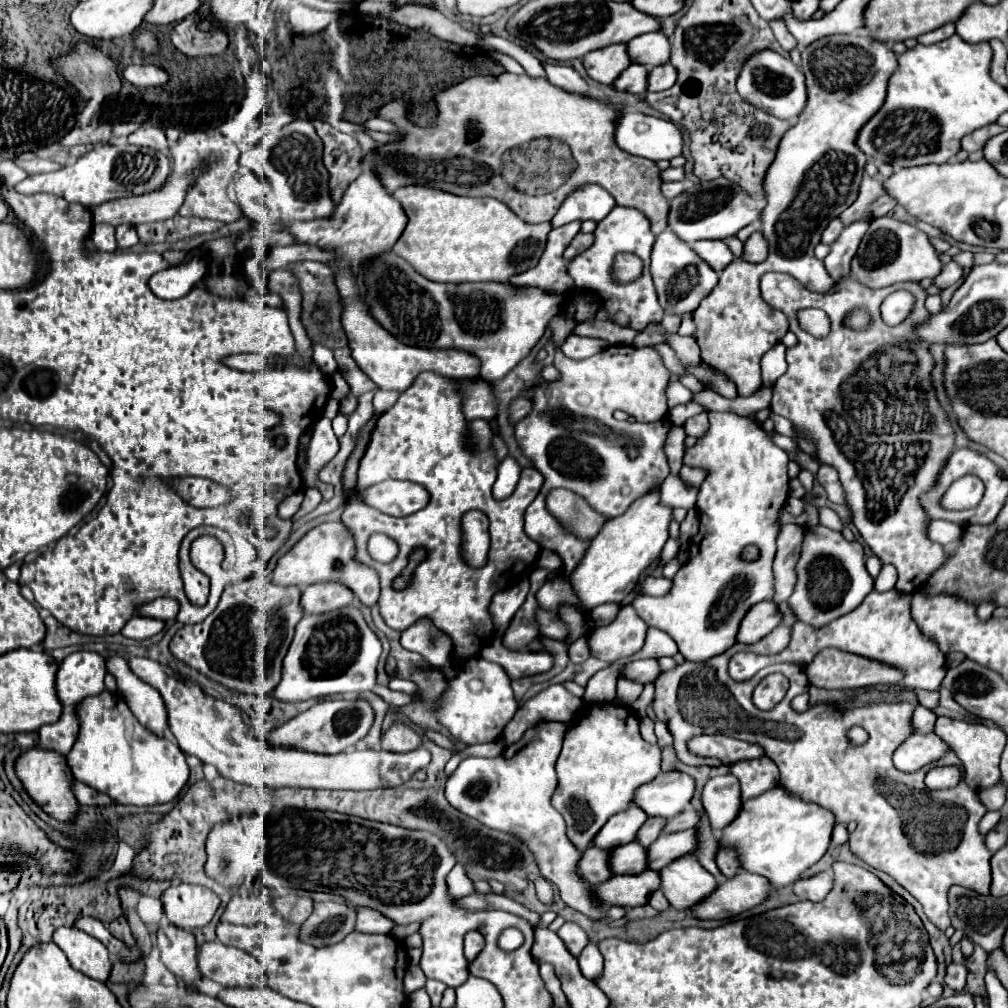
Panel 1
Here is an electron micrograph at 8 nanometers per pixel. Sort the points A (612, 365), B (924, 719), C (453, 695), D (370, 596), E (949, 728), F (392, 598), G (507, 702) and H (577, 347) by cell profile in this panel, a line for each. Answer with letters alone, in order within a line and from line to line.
A
B
C G
D
E
F
H

